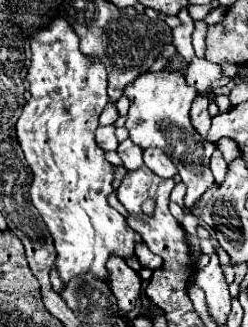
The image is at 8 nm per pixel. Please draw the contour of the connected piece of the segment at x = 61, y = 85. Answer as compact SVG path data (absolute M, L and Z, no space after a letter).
M62 17L54 19L46 29L42 29L42 31L38 31L38 33L32 33L32 37L30 37L30 49L32 49L32 65L30 65L26 77L28 77L28 83L30 83L30 93L32 93L32 97L30 97L30 101L24 105L22 115L20 115L18 123L16 123L18 143L20 143L22 151L24 151L24 157L26 157L28 167L32 169L32 175L34 175L32 187L30 187L30 201L32 201L32 205L38 209L38 213L42 215L42 219L44 219L44 223L48 225L48 231L50 231L50 235L52 235L52 239L54 239L56 253L58 253L56 265L58 265L58 271L60 271L60 279L62 279L64 283L68 283L68 281L70 281L72 277L76 277L78 273L92 271L92 273L96 273L96 277L100 277L102 281L106 281L106 277L108 277L106 261L108 261L108 257L110 257L110 255L120 255L120 257L134 255L134 243L142 241L142 239L138 237L138 233L134 233L134 231L126 225L126 219L124 219L116 209L112 209L112 207L106 203L106 195L112 193L114 167L104 161L104 151L102 151L102 149L96 145L96 141L94 141L94 131L96 131L96 127L98 127L98 117L100 117L102 109L104 109L106 103L108 103L108 95L106 95L106 83L108 83L108 79L106 79L106 69L104 69L102 63L94 63L94 61L90 61L88 57L84 57L84 55L80 53L78 35L70 29L68 21L62 19Z

